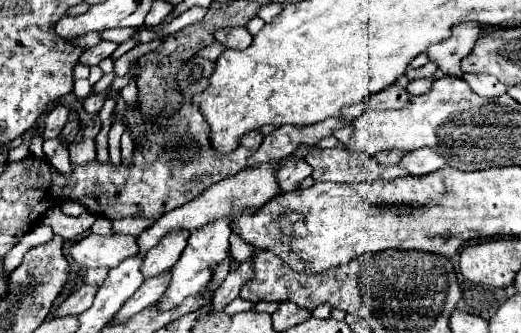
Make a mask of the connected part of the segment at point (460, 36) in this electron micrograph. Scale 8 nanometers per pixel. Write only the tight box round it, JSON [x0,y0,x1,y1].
[426,22,480,78]

